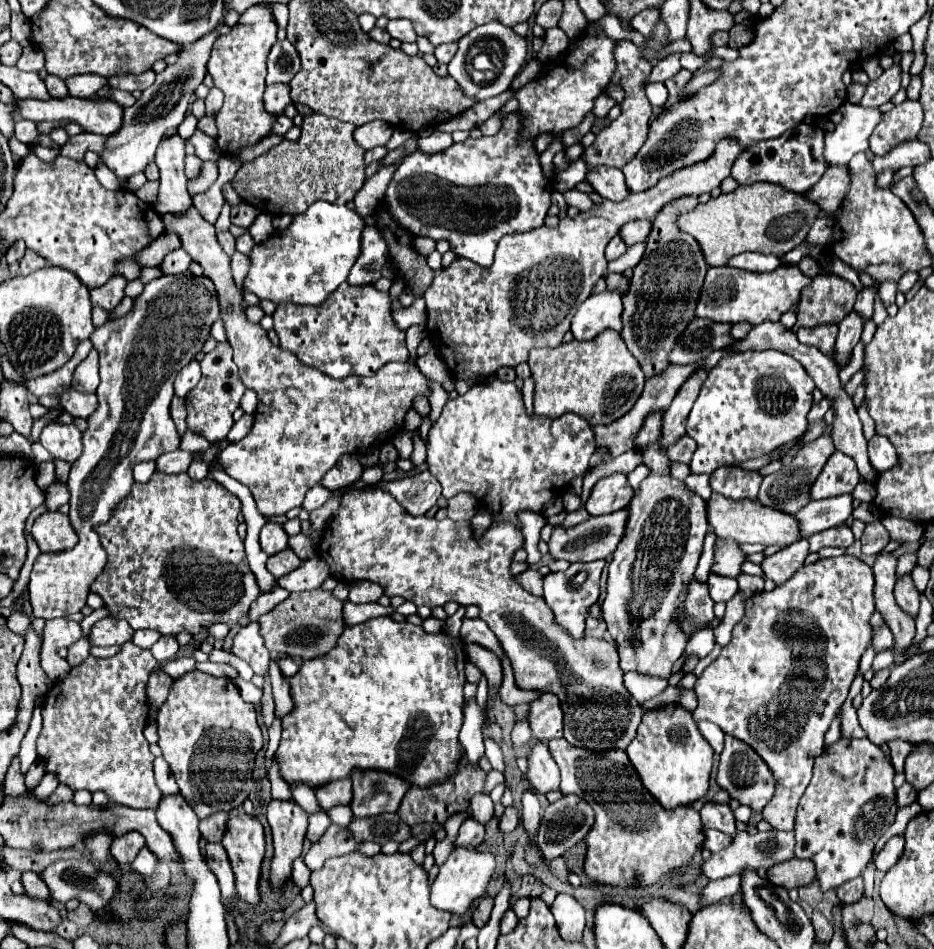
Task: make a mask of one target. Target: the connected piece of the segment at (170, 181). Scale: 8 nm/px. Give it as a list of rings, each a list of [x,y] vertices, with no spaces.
[[[178,135],[160,141],[156,151],[156,163],[160,169],[160,187],[154,207],[160,215],[182,215],[192,207],[188,193],[188,179],[184,175],[184,143]]]

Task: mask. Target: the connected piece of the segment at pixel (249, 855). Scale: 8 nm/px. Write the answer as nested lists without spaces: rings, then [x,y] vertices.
[[[230,811],[228,813],[228,827],[222,839],[222,845],[228,853],[234,877],[236,877],[236,891],[240,899],[256,905],[260,901],[258,895],[258,879],[260,879],[260,863],[264,859],[264,829],[260,821],[254,815],[248,815],[246,811]]]

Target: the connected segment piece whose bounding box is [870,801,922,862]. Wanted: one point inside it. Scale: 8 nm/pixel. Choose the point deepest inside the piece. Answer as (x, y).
(904, 815)

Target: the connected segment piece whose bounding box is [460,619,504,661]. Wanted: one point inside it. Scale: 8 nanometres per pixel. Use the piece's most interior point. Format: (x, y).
(473, 630)

